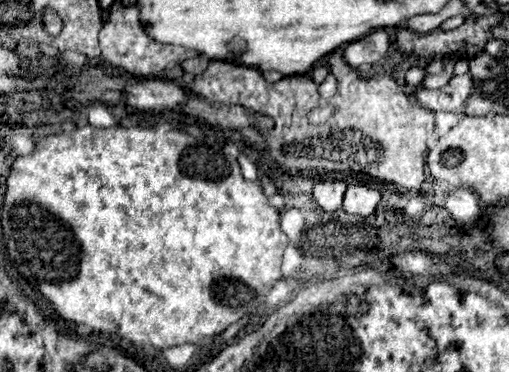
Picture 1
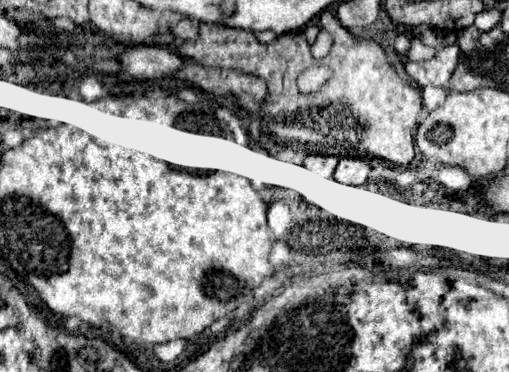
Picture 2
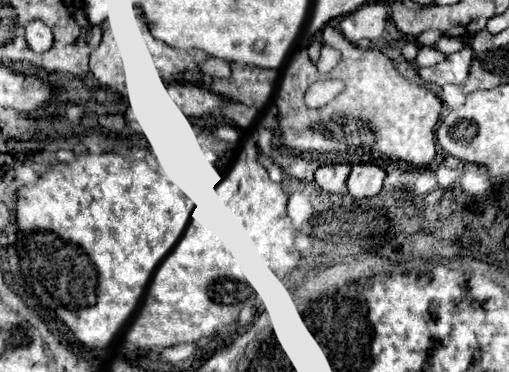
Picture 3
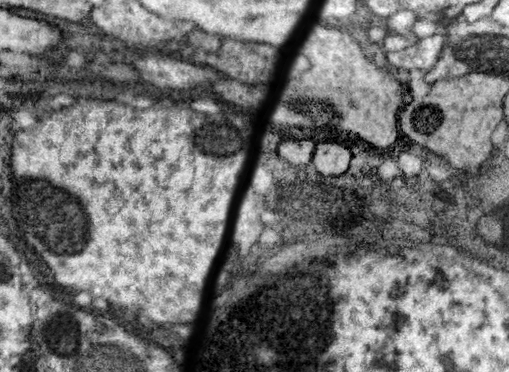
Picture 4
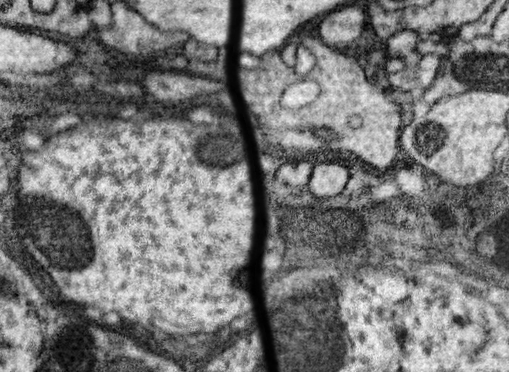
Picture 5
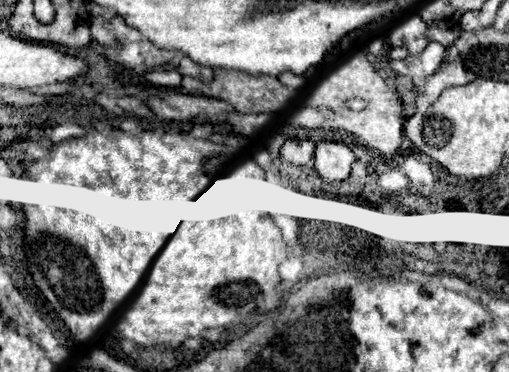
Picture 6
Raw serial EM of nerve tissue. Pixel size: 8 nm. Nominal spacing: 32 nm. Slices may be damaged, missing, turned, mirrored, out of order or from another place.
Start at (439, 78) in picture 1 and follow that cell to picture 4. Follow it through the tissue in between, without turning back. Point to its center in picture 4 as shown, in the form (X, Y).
(394, 43)

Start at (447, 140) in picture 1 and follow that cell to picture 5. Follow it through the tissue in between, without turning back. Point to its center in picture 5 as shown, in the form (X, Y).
(456, 140)

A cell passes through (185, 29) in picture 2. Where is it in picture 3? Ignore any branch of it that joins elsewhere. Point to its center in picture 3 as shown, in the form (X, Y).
(216, 68)

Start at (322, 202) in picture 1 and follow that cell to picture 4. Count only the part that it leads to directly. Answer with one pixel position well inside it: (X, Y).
(298, 153)

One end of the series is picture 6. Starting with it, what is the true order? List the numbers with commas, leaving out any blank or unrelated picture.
6, 5, 4, 3, 2, 1

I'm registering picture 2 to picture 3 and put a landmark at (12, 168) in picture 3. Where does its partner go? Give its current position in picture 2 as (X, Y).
(2, 134)

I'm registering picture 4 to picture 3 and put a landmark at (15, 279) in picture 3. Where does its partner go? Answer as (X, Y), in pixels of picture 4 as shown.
(4, 223)

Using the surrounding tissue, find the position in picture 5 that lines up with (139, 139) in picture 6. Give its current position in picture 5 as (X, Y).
(140, 128)

